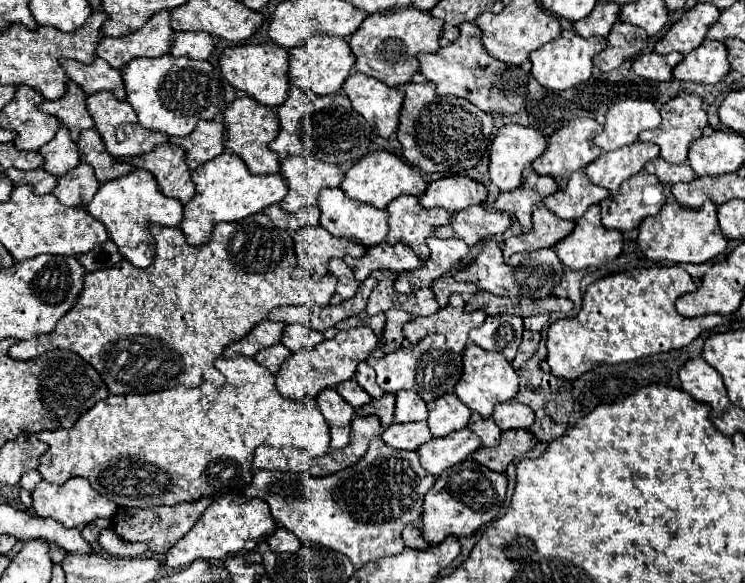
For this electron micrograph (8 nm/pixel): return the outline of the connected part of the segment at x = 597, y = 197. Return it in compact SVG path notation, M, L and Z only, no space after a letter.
M583 170L573 172L565 190L557 190L555 194L547 196L543 204L563 220L579 220L585 210L593 204L599 204L607 198L609 192L601 186L595 186Z

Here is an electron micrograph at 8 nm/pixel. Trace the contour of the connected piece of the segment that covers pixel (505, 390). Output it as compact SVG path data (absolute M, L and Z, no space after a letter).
M475 344L465 346L465 350L463 350L463 376L459 378L459 384L455 386L455 394L469 410L479 412L483 418L489 418L493 414L495 404L509 402L515 398L517 388L519 388L517 372L499 352L495 352L495 354L485 352L483 348L479 348Z

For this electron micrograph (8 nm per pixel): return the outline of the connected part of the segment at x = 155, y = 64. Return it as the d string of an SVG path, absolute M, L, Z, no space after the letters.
M165 54L161 58L133 58L121 68L121 78L125 84L127 102L137 112L139 124L147 130L163 132L167 136L187 136L199 120L215 120L223 110L221 102L221 84L217 78L215 68L205 60L189 60L189 58L175 58Z

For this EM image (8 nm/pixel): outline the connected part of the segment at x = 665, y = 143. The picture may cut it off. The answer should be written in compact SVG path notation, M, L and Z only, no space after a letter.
M679 94L675 98L671 98L663 108L661 108L661 126L657 126L655 130L649 132L641 132L639 140L641 142L653 142L661 148L661 158L669 164L685 164L687 162L687 150L691 146L693 140L697 140L699 136L703 136L705 128L707 128L707 114L701 106L701 98L695 94Z

